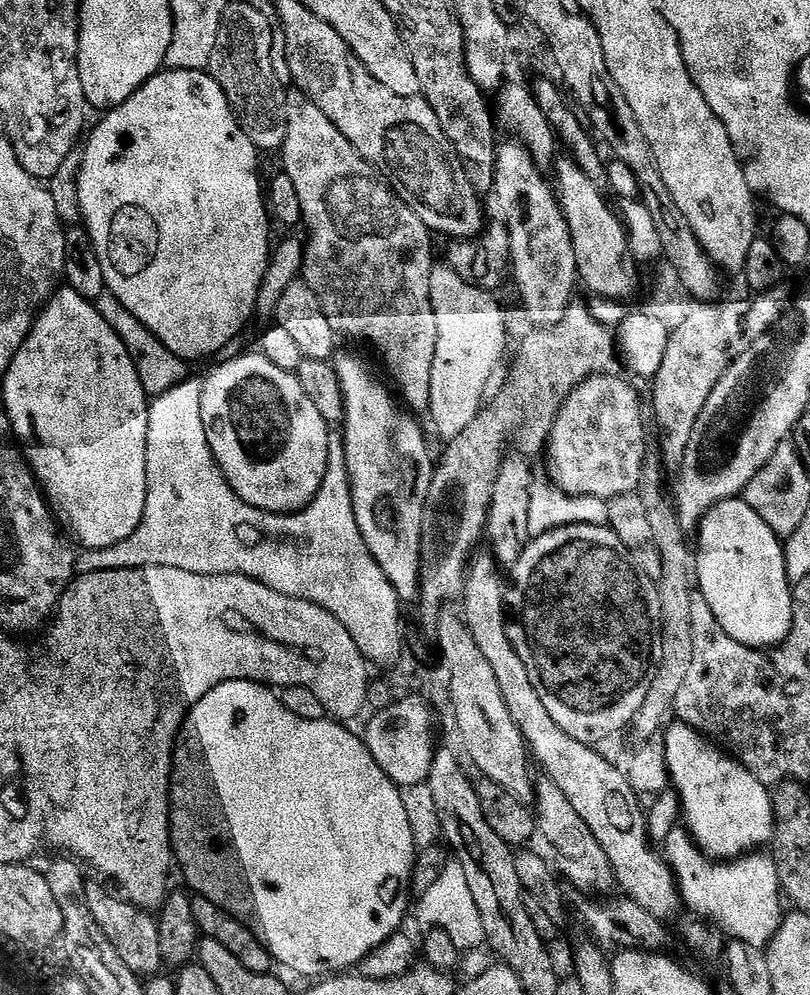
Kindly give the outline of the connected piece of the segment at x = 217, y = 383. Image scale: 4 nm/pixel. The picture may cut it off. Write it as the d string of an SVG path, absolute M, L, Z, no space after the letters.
M257 354L236 356L218 365L208 377L203 377L202 383L202 426L206 430L206 442L238 498L264 512L287 514L307 508L323 486L330 463L330 424L307 396L298 376Z

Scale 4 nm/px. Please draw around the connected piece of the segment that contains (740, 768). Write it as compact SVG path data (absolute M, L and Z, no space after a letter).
M669 723L663 729L663 736L662 759L666 776L679 796L682 824L688 835L696 841L696 847L709 860L717 862L727 862L736 859L737 856L747 856L763 849L765 847L763 844L773 839L776 826L769 785L758 782L758 778L754 778L754 774L750 774L750 770L746 770L739 760L729 756L688 724Z

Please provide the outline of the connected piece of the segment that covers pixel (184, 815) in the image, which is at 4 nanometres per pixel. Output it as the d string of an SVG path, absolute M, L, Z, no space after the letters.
M252 680L222 682L196 703L184 720L182 747L174 760L170 789L172 817L172 851L175 863L184 871L184 880L195 895L205 896L235 920L241 920L264 944L273 961L300 976L327 978L355 969L382 942L405 927L404 915L409 915L412 867L416 861L418 843L412 833L412 820L404 805L401 789L374 762L363 739L351 732L351 727L332 718L307 720L290 714L282 706L279 695L269 685L255 684Z

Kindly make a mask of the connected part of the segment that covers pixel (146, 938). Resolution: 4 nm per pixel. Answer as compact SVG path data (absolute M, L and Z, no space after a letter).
M89 883L86 887L86 902L90 906L90 914L94 922L98 922L102 934L110 938L110 946L118 950L118 958L122 958L122 962L130 966L135 976L151 978L165 967L157 917L151 911L136 907L127 898L116 896L111 896L100 884Z

